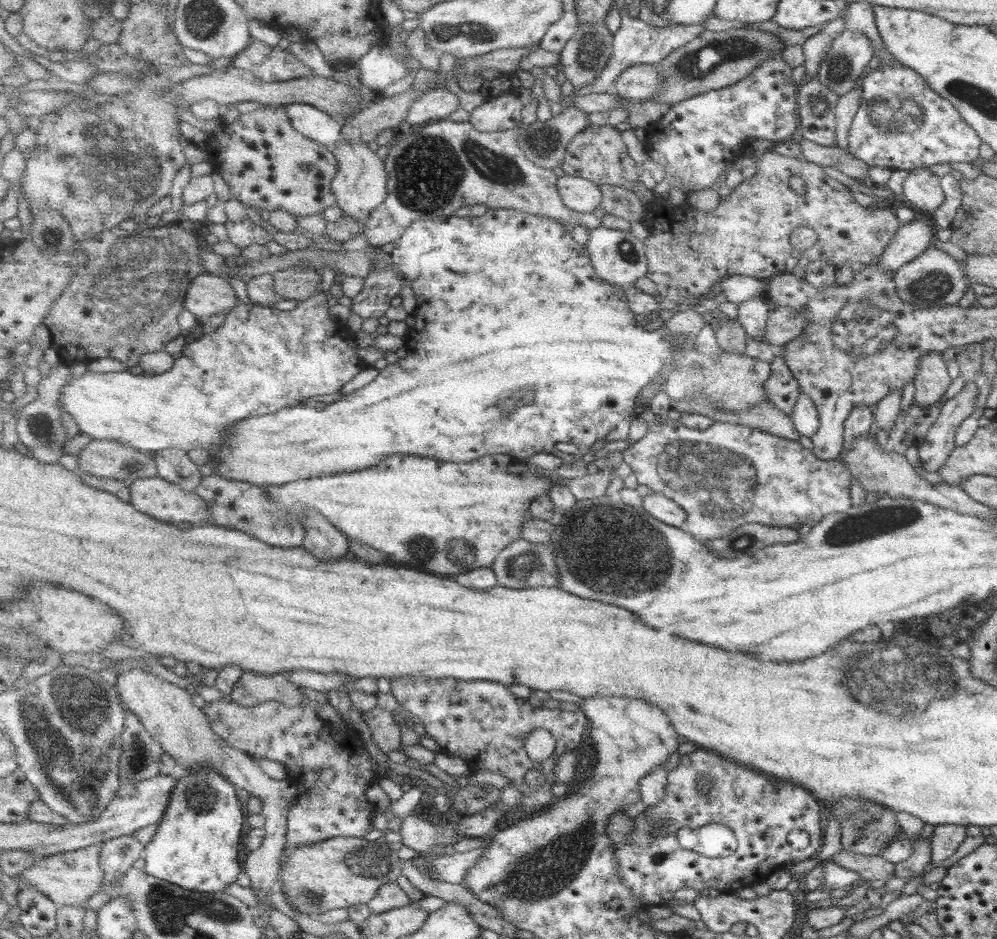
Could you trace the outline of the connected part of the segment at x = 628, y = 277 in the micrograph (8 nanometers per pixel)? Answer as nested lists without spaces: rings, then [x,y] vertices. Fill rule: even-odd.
[[[600,226],[590,229],[588,242],[585,244],[597,274],[607,282],[628,287],[645,277],[649,270],[648,248],[643,240],[627,230],[614,230]]]

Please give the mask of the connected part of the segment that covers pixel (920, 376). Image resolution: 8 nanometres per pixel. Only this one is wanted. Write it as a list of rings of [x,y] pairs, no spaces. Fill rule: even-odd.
[[[927,353],[919,357],[916,367],[917,372],[911,382],[914,386],[913,403],[924,407],[938,402],[951,381],[941,353]]]

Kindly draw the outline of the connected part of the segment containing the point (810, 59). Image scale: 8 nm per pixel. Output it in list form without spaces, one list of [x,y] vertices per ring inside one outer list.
[[[842,7],[837,18],[825,23],[823,26],[823,30],[817,34],[813,34],[813,36],[809,36],[801,44],[804,60],[801,65],[805,68],[803,75],[803,80],[805,81],[816,76],[819,63],[831,47],[831,42],[844,30]]]

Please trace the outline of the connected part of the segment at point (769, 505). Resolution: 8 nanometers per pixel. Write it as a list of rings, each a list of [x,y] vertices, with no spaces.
[[[649,405],[644,406],[637,413],[648,426],[647,434],[637,442],[631,443],[629,448],[622,452],[623,460],[630,466],[639,484],[646,485],[654,493],[661,493],[671,498],[671,500],[675,501],[687,512],[687,532],[697,542],[701,543],[712,538],[719,538],[736,530],[737,527],[748,525],[749,523],[758,523],[771,527],[789,527],[791,529],[799,528],[803,525],[813,527],[817,525],[817,522],[821,521],[821,518],[827,516],[827,514],[841,513],[847,510],[847,508],[850,508],[849,480],[851,477],[846,466],[843,466],[839,459],[827,461],[817,459],[810,450],[802,448],[798,441],[790,441],[786,438],[737,423],[714,421],[705,430],[695,430],[692,427],[685,426],[680,419],[671,420],[663,416],[663,421],[661,421],[659,419],[661,415],[653,414],[653,411],[649,409]]]

